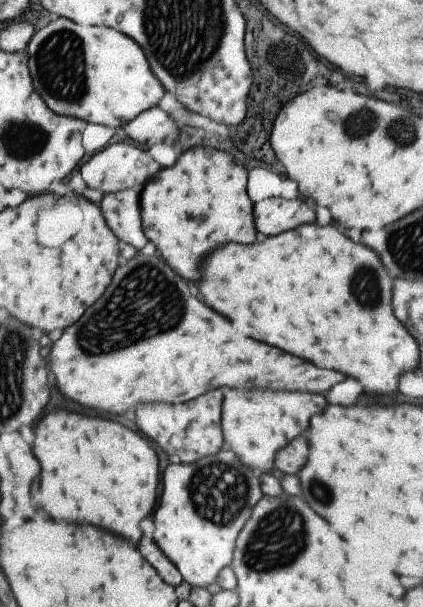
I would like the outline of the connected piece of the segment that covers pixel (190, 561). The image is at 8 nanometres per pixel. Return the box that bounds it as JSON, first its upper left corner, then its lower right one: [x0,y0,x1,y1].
[155,444,261,588]

